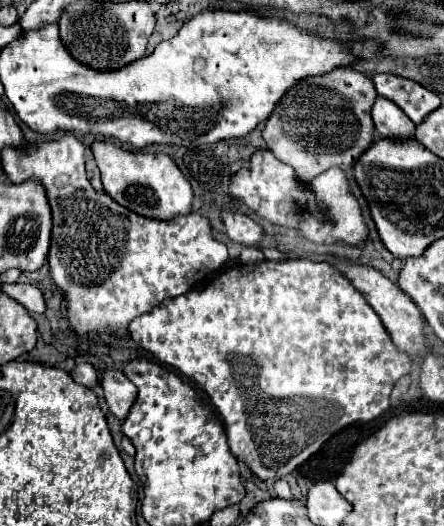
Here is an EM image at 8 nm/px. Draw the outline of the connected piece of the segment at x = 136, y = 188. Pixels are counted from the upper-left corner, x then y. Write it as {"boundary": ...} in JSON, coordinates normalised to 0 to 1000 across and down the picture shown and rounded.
{"boundary":[[[209,272],[209,295],[227,321],[232,359],[277,394],[336,413],[385,420],[399,409],[435,401],[435,359],[381,295],[345,295],[327,287],[277,287],[255,272]]]}

